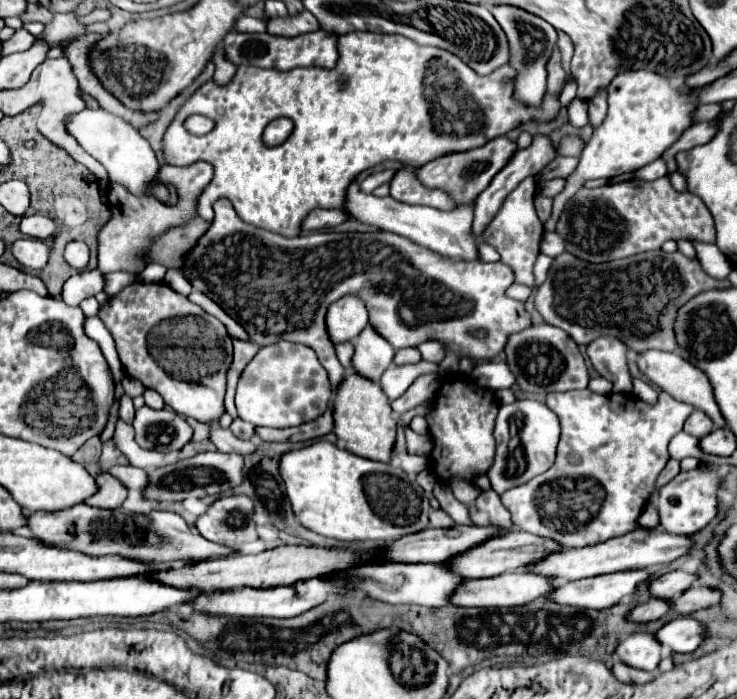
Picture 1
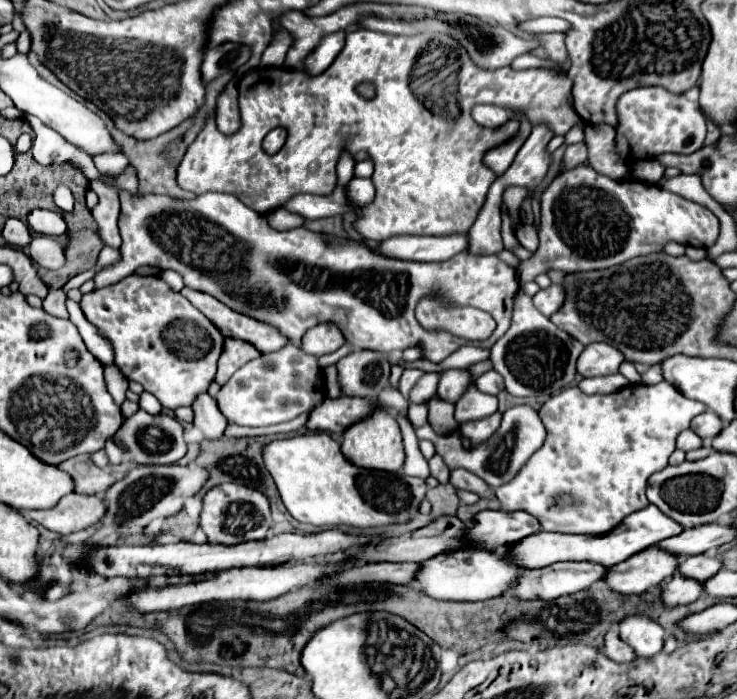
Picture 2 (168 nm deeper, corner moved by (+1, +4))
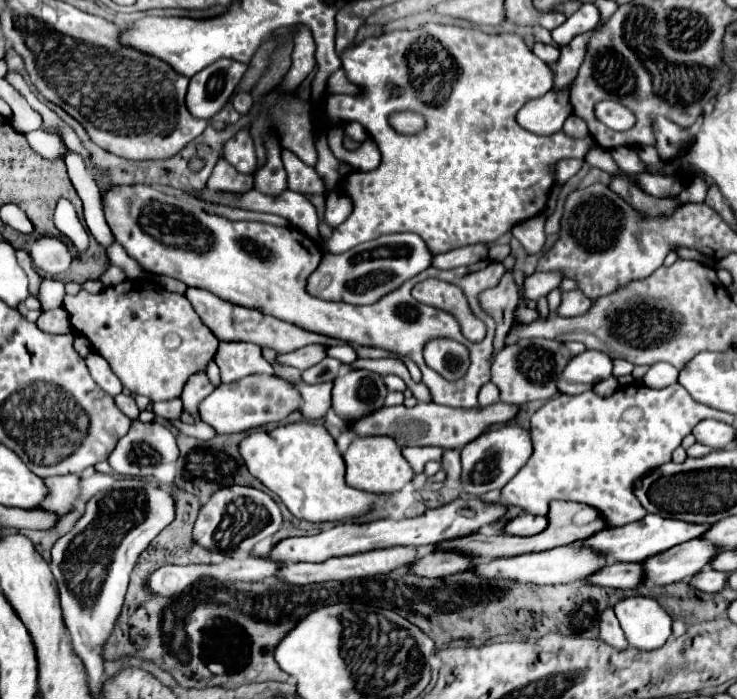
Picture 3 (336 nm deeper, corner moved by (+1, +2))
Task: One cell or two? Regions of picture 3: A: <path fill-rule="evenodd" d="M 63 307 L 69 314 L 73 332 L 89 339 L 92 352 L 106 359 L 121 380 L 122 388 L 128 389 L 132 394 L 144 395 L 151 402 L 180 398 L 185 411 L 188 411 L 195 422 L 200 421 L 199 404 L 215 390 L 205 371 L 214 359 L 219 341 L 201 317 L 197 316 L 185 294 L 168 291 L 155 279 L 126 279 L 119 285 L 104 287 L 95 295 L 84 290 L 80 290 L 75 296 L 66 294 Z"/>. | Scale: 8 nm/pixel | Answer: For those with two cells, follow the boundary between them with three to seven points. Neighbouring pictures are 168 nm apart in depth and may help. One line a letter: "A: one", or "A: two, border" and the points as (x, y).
A: two, border (204, 372), (201, 371), (193, 374), (189, 378), (180, 393), (180, 398)

